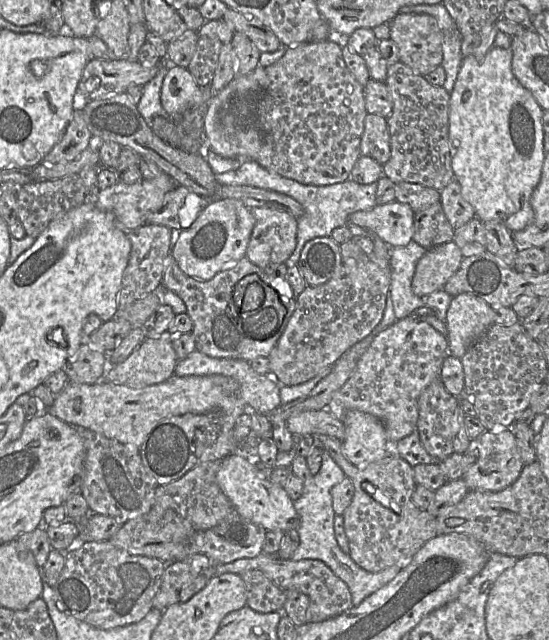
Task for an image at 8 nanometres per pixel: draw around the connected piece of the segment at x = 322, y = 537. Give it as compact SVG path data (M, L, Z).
M323 451L320 470L304 482L302 495L294 501L299 517L297 530L300 535L300 545L293 553L291 560L314 559L324 562L338 578L347 584L351 592L352 603L358 606L366 597L391 582L402 568L393 566L380 572L368 572L358 566L350 555L340 548L334 532L336 514L333 508L332 489L345 477L345 473L329 453Z

